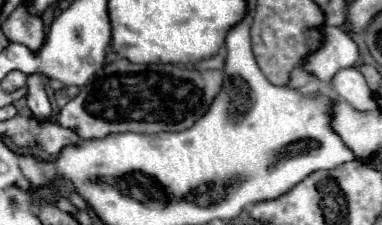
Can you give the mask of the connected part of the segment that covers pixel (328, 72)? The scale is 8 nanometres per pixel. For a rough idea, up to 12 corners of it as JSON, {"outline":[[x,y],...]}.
{"outline":[[324,26],[324,44],[302,66],[330,84],[360,52],[342,28]]}

